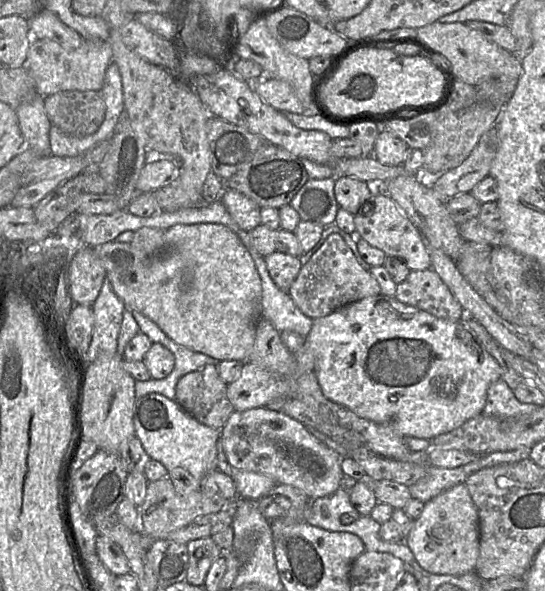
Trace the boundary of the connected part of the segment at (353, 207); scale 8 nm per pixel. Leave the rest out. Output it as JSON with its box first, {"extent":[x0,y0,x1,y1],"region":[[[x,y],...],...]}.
{"extent":[334,177,376,213],"region":[[[336,177],[334,193],[339,206],[349,213],[359,213],[361,205],[368,199],[372,199],[375,207],[376,188],[353,177]]]}

